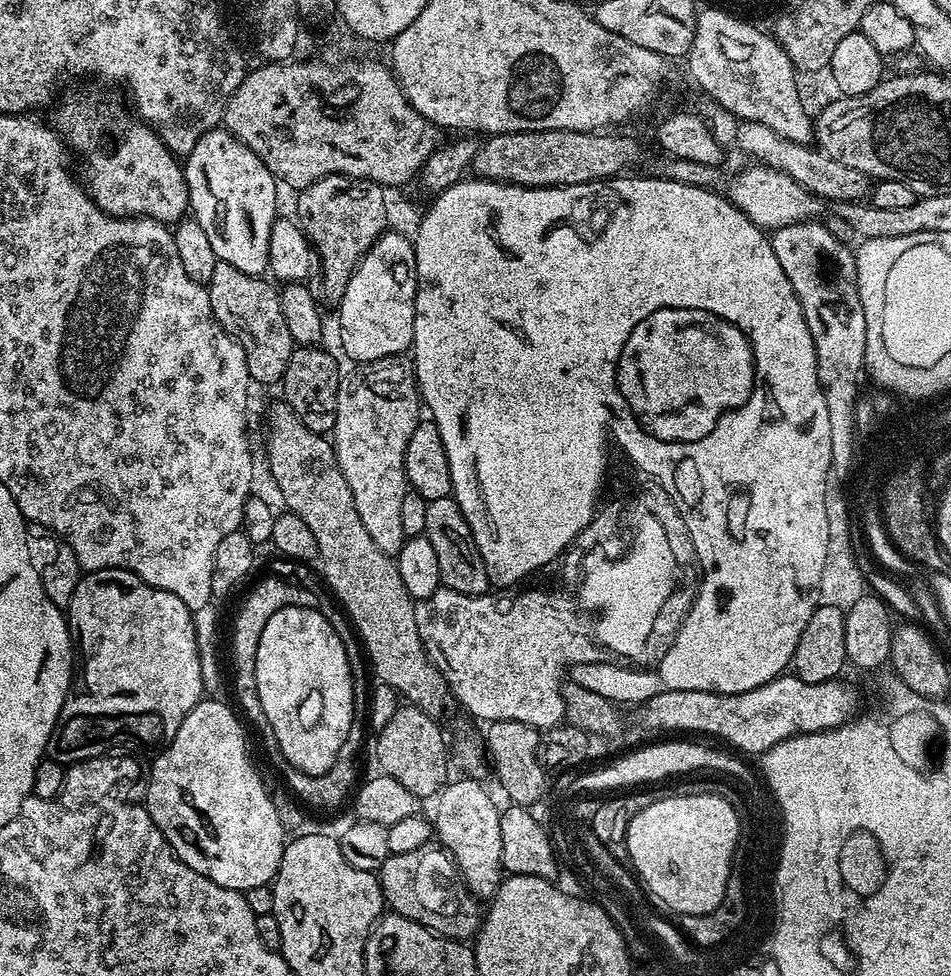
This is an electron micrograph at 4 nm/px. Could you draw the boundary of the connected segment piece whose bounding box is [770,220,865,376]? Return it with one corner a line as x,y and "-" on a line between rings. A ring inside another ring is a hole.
814,220
775,229
771,235
772,249
783,273
794,288
803,316
814,338
819,376
834,376
834,360
846,360
846,346
865,346
848,342
846,318
863,322
860,292
857,289
857,264
853,249
829,232
827,225

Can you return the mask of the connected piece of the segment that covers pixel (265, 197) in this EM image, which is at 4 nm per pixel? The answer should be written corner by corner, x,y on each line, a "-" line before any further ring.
217,126
210,129
190,150
182,164
184,177
188,186
190,212
196,221
206,230
210,246
214,249
217,260
230,262
230,266
242,270
251,276
260,276
268,272
268,255
270,254
270,234
274,222
278,219
276,212
276,187
278,181
243,142
233,136
227,128

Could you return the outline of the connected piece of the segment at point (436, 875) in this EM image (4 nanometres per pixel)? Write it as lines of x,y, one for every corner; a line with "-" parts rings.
429,842
407,854
388,856
378,870
378,879
387,907
395,915
410,918
437,936
447,936
450,940
468,942
479,933
481,901
471,894
456,861
439,843

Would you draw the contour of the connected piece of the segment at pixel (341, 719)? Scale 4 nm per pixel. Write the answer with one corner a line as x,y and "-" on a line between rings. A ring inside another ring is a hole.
286,606
266,622
258,643
256,689
262,710
266,710
274,738
278,738
280,755
290,762
292,768
308,776
321,776
334,766
354,718
354,686
348,661
350,649
344,645
336,628
333,621
323,617
319,607

